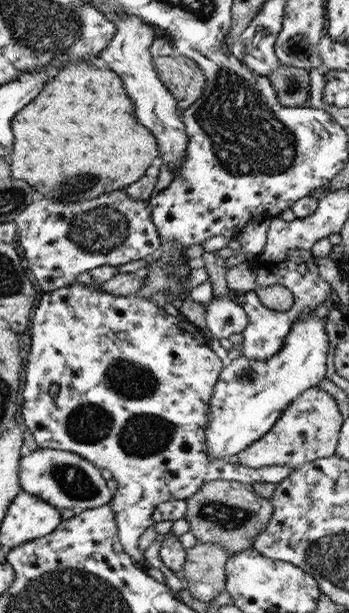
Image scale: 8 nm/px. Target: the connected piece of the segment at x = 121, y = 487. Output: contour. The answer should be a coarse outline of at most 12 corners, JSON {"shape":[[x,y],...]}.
{"shape":[[73,282],[31,324],[20,421],[154,509],[288,465],[209,461],[201,328]]}

